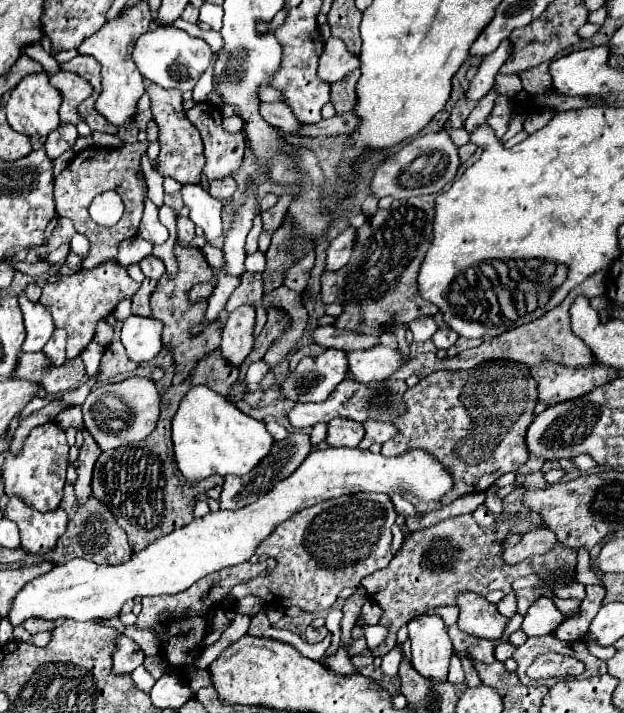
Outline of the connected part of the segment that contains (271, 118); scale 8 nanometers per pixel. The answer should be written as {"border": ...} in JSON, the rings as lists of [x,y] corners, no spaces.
{"border":[[[273,102],[273,104],[261,104],[261,116],[269,122],[269,124],[273,124],[273,126],[277,126],[277,128],[281,128],[283,132],[287,132],[287,134],[299,134],[301,132],[301,122],[295,118],[295,114],[291,112],[291,108],[285,104],[285,102]]]}

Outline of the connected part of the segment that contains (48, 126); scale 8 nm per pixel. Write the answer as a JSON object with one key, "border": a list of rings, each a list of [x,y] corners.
{"border":[[[37,72],[37,74],[29,74],[25,76],[13,90],[9,96],[9,102],[5,106],[7,110],[7,122],[11,124],[13,130],[27,134],[27,136],[47,136],[49,132],[53,132],[55,128],[59,128],[61,120],[59,120],[59,106],[63,102],[61,92],[49,84],[49,74],[47,72]]]}

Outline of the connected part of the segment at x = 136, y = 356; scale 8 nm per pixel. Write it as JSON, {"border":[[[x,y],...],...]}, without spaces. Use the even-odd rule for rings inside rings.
{"border":[[[129,316],[121,328],[121,342],[127,350],[127,356],[137,364],[153,360],[163,348],[161,332],[163,324],[157,318]]]}

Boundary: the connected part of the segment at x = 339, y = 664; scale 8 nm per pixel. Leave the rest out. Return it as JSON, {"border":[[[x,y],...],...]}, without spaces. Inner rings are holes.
{"border":[[[343,646],[339,648],[339,652],[337,652],[335,656],[331,656],[331,658],[327,660],[327,666],[329,666],[333,672],[337,672],[337,674],[353,674],[353,672],[355,672],[355,668],[353,668],[353,664],[351,664],[351,658],[349,658],[349,654],[345,652]]]}

